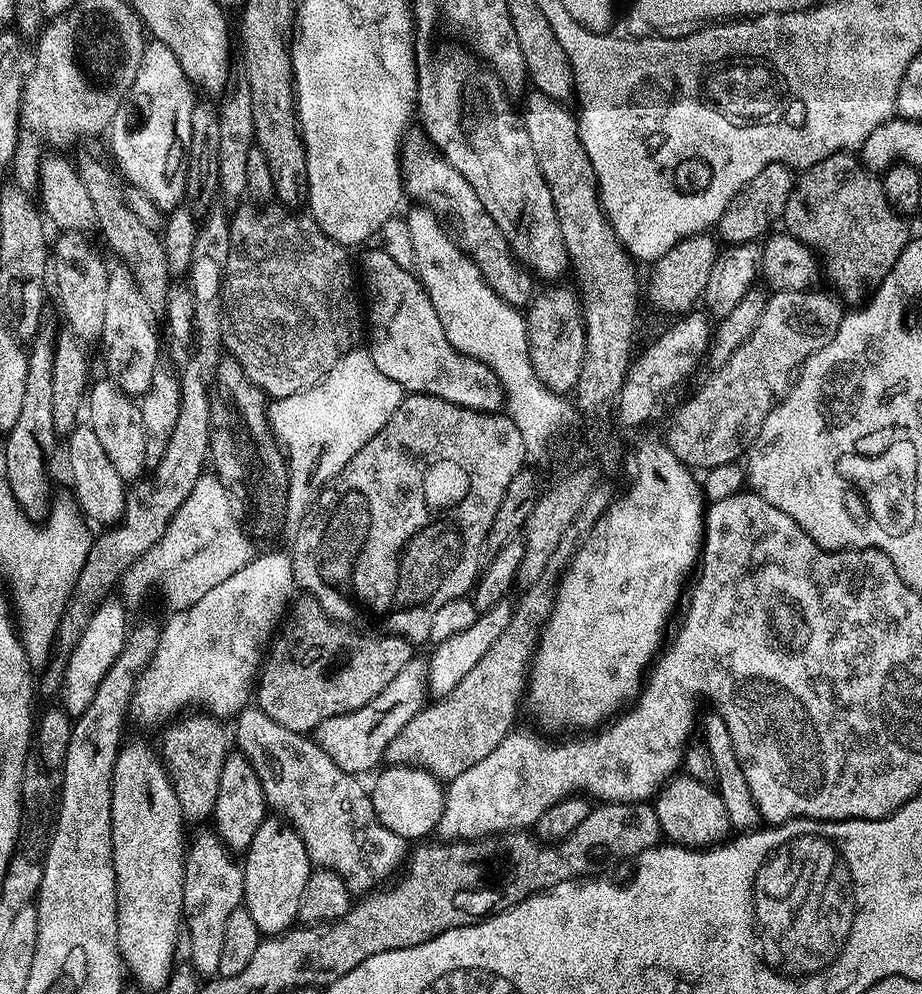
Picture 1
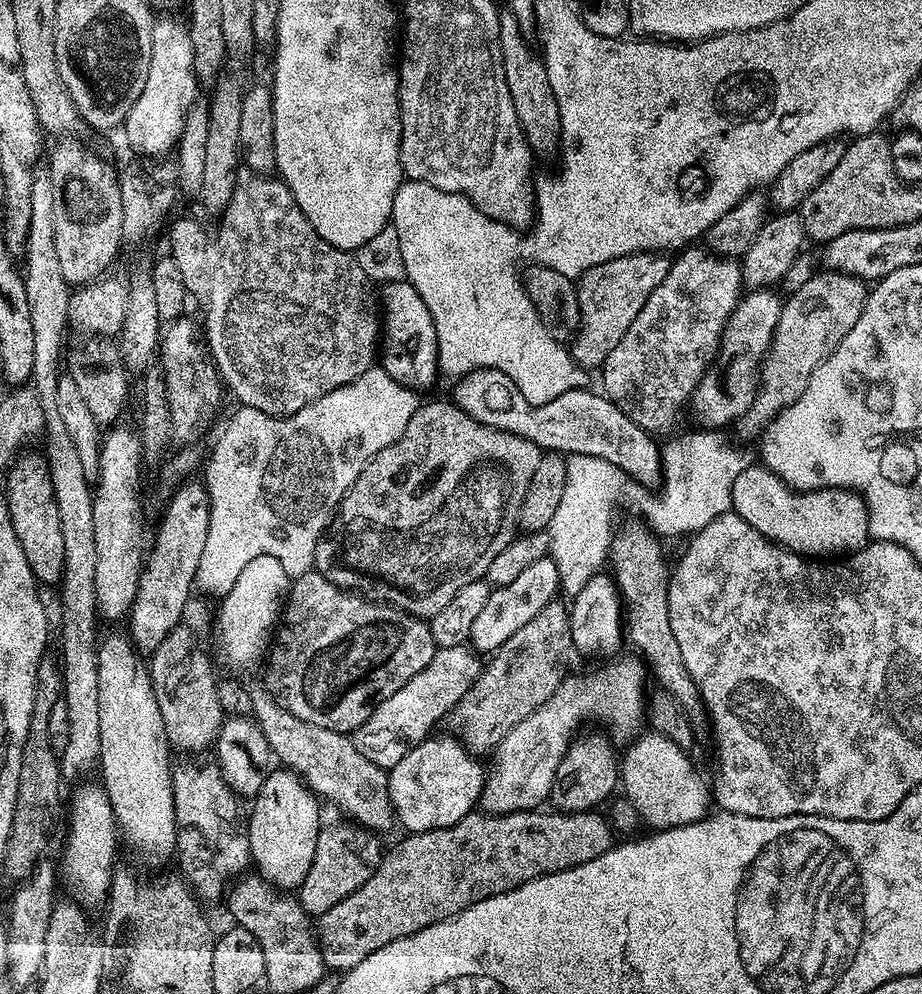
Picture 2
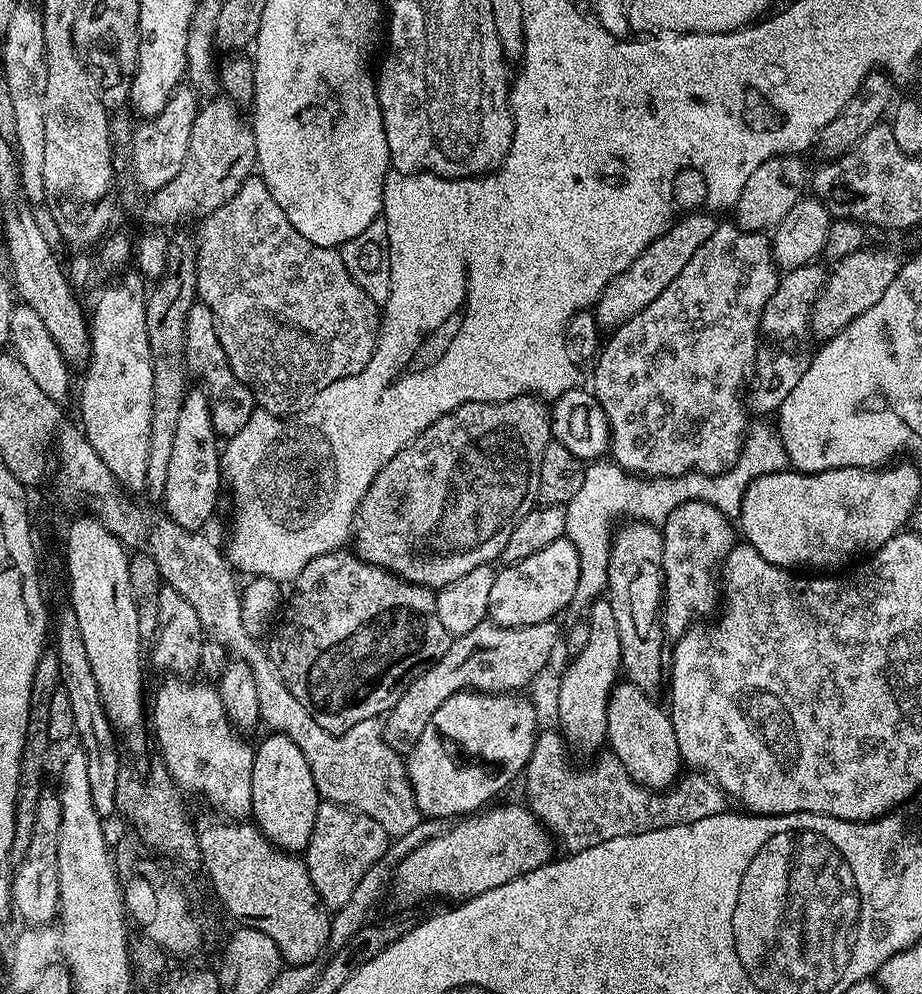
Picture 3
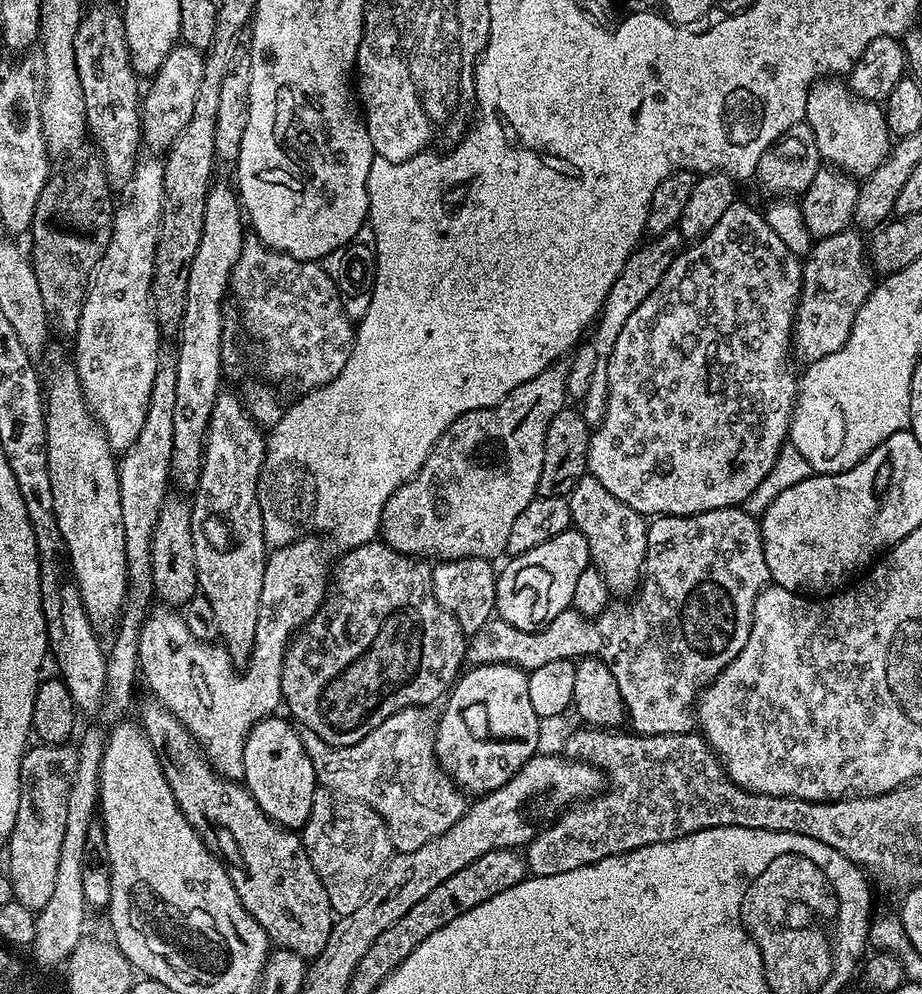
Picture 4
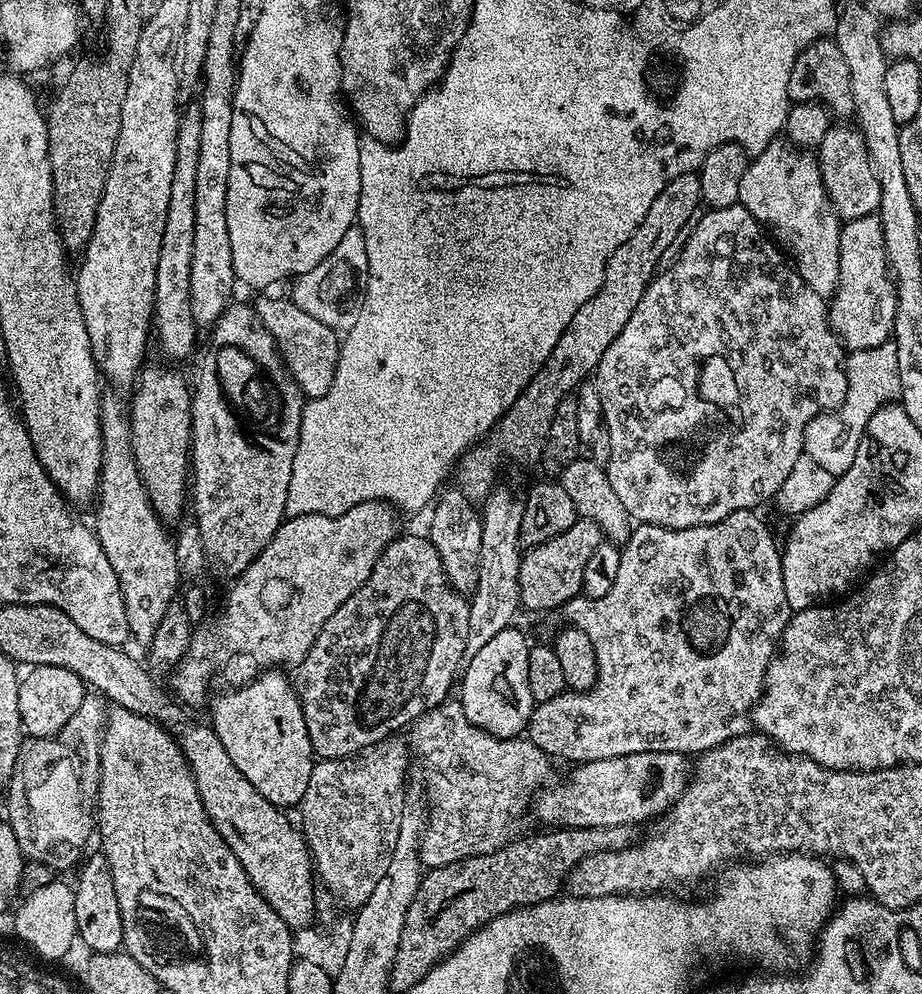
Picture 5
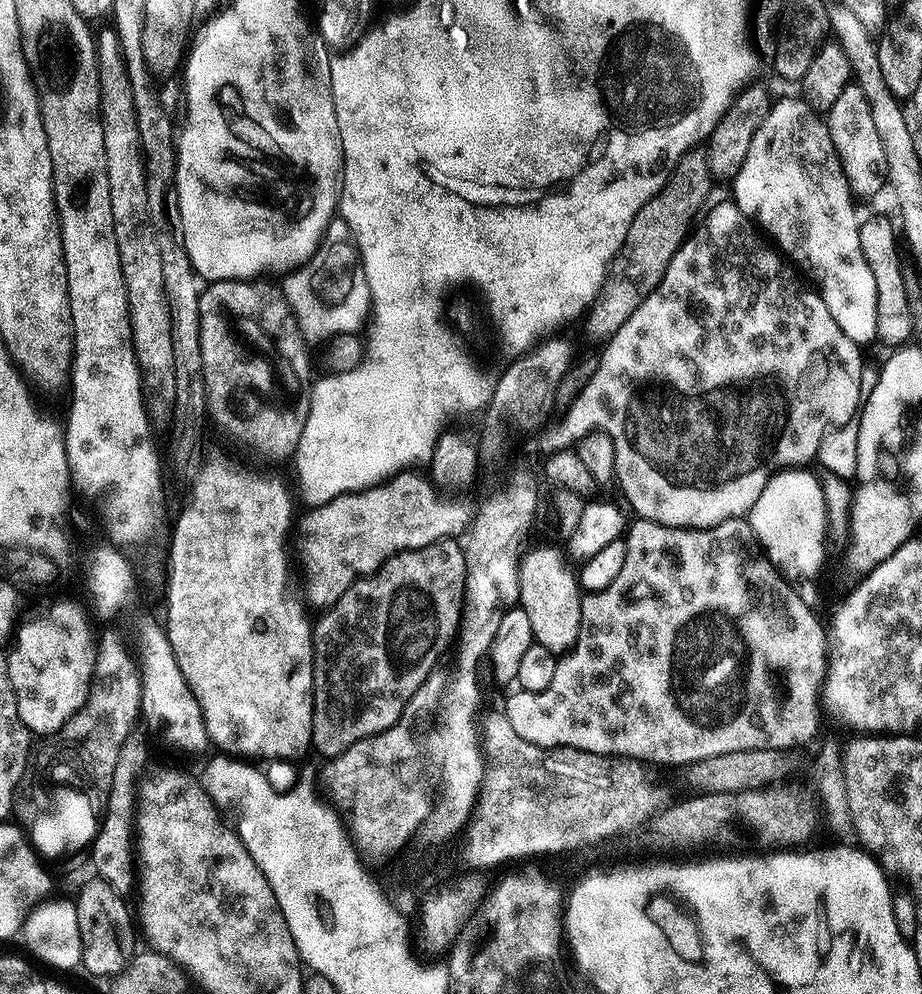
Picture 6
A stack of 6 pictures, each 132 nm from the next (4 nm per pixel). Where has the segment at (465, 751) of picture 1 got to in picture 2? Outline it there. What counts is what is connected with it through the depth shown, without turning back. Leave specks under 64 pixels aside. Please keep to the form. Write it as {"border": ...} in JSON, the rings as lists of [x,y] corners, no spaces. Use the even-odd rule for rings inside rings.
{"border":[[[559,599],[547,603],[517,633],[487,659],[474,686],[448,714],[448,723],[462,730],[461,743],[474,754],[495,749],[523,718],[550,698],[566,675],[564,666],[573,651],[571,613]]]}

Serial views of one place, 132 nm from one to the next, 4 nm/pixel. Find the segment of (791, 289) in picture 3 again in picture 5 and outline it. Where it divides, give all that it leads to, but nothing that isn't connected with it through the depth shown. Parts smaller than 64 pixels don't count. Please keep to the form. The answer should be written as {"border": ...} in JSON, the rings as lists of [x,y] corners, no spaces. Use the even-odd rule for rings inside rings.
{"border":[[[879,215],[863,216],[847,221],[840,230],[840,287],[828,304],[828,325],[839,336],[845,349],[861,352],[877,348],[893,339],[892,327],[896,317],[896,286],[888,270],[886,238],[882,238]]]}

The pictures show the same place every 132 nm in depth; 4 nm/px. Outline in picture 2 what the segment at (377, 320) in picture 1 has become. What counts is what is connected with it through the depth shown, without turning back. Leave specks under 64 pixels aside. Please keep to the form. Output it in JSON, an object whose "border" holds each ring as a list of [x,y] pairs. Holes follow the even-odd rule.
{"border":[[[407,279],[391,280],[382,291],[382,367],[392,380],[413,390],[428,388],[438,377],[438,342],[434,318],[422,302],[422,294]],[[493,368],[474,370],[459,377],[455,384],[456,389],[450,395],[451,403],[470,414],[470,418],[503,432],[518,434],[537,444],[541,450],[573,456],[593,456],[618,466],[635,483],[640,479],[640,452],[616,452],[616,448],[608,452],[608,448],[604,448],[604,440],[608,440],[608,436],[616,436],[616,428],[620,428],[620,424],[596,424],[596,420],[592,420],[592,424],[540,424],[540,416],[532,412],[534,404],[522,398],[522,390],[518,390],[518,386],[514,386],[506,374]],[[604,432],[608,432],[608,436],[604,436]]]}

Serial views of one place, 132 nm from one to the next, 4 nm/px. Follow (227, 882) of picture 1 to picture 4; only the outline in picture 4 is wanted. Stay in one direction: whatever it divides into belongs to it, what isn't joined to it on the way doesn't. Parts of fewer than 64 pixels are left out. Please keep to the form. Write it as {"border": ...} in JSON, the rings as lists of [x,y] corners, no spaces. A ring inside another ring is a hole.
{"border":[[[309,534],[307,536],[300,537],[299,540],[290,542],[286,546],[281,548],[273,548],[269,551],[268,561],[266,562],[266,574],[262,574],[262,598],[258,602],[258,626],[256,627],[256,633],[254,634],[254,642],[252,646],[252,655],[249,656],[247,664],[243,665],[242,670],[238,670],[237,665],[232,663],[232,655],[228,653],[227,648],[221,646],[219,643],[207,644],[204,640],[199,640],[194,633],[188,629],[188,624],[180,616],[175,616],[175,611],[169,610],[167,607],[160,606],[160,609],[153,611],[151,615],[147,617],[147,620],[140,628],[140,641],[138,642],[138,654],[140,655],[139,663],[139,675],[148,683],[148,688],[153,692],[155,699],[158,701],[161,708],[169,708],[172,711],[172,715],[180,720],[184,724],[184,728],[187,732],[194,737],[204,750],[205,756],[212,764],[216,771],[220,772],[226,777],[230,777],[232,780],[240,782],[244,778],[244,747],[246,746],[246,738],[253,725],[265,716],[271,716],[281,707],[282,704],[282,662],[284,661],[284,652],[288,648],[288,645],[294,635],[294,633],[303,625],[304,621],[309,616],[314,615],[317,610],[320,609],[320,604],[324,600],[324,594],[328,591],[328,585],[330,583],[330,559],[328,560],[328,552],[324,549],[324,544],[319,535]]]}

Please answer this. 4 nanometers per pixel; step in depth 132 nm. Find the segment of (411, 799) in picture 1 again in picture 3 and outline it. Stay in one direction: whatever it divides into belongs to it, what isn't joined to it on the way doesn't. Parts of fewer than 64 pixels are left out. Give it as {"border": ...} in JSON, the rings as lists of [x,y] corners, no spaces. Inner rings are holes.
{"border":[[[469,690],[446,698],[446,702],[434,710],[434,718],[426,722],[422,738],[412,747],[406,760],[408,781],[414,790],[421,817],[463,818],[475,813],[489,803],[487,800],[491,796],[498,795],[515,776],[517,779],[523,773],[528,766],[538,727],[536,728],[535,706],[520,696],[523,695]]]}

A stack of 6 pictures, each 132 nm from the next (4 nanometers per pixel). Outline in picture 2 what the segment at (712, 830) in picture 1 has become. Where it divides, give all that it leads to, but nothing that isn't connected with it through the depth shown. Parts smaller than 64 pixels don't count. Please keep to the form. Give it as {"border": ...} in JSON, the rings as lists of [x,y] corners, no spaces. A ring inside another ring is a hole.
{"border":[[[645,731],[637,735],[622,752],[619,761],[619,783],[623,795],[634,806],[637,817],[649,824],[649,829],[663,830],[693,824],[705,819],[710,809],[710,784],[700,777],[698,769],[685,749],[679,748],[661,732]]]}

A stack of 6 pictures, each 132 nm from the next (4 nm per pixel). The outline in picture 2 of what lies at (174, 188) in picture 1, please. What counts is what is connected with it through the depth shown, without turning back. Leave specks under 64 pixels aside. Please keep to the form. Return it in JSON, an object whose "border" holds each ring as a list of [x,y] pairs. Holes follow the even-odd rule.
{"border":[[[164,14],[164,16],[155,21],[152,25],[152,37],[150,38],[150,70],[146,74],[146,82],[142,86],[142,94],[138,94],[138,102],[134,102],[134,106],[130,106],[130,114],[124,119],[122,125],[122,133],[128,139],[128,144],[136,152],[141,152],[141,157],[144,158],[160,158],[165,154],[171,153],[175,149],[176,145],[180,142],[180,135],[182,134],[182,126],[184,125],[184,119],[186,114],[190,110],[192,103],[197,101],[196,90],[198,91],[198,83],[194,72],[194,46],[190,42],[190,34],[188,33],[188,25],[183,19],[175,20],[174,17],[168,16],[172,14]]]}

